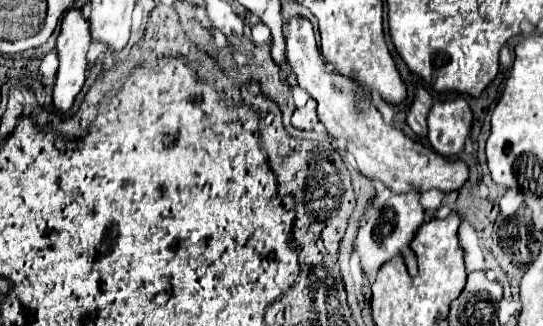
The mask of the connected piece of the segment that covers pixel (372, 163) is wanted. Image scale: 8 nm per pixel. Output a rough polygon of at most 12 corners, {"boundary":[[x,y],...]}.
{"boundary":[[289,20],[287,62],[345,138],[361,174],[391,192],[469,178],[385,124],[369,92],[329,72],[313,26]]}

